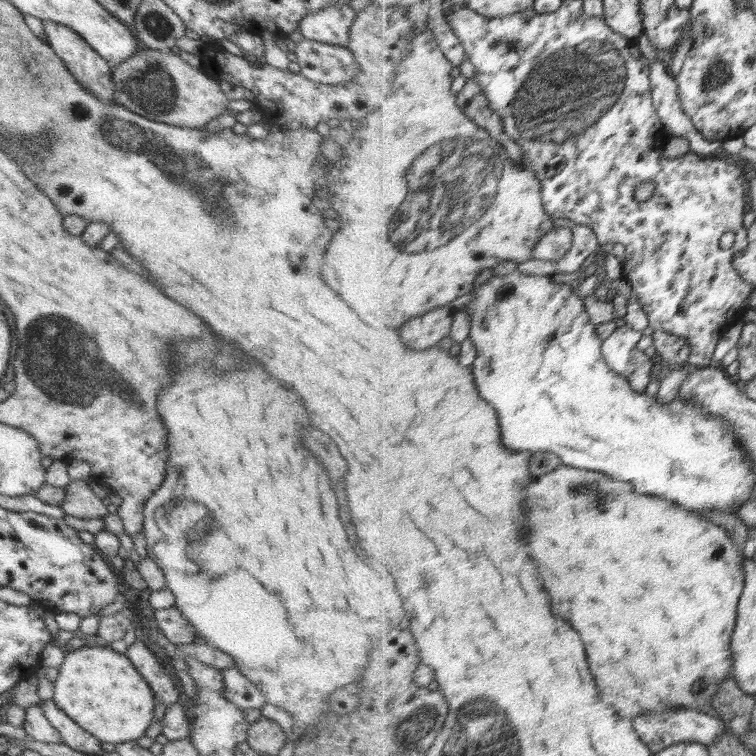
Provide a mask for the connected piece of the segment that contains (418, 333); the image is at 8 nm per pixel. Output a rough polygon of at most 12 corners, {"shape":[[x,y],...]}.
{"shape":[[446,305],[402,328],[412,350],[438,346],[452,332],[455,308]]}

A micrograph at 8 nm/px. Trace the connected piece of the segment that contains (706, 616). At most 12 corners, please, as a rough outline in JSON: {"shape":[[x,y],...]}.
{"shape":[[532,478],[562,618],[632,720],[713,706],[733,534],[633,482]]}

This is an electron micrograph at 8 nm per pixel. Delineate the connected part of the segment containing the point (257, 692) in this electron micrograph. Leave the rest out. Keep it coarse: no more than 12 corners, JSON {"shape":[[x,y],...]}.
{"shape":[[236,667],[220,672],[224,696],[246,712],[267,703]]}

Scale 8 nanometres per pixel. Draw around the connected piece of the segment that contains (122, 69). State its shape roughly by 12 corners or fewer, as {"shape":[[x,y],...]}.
{"shape":[[141,47],[112,65],[116,102],[201,128],[226,112],[214,78]]}

